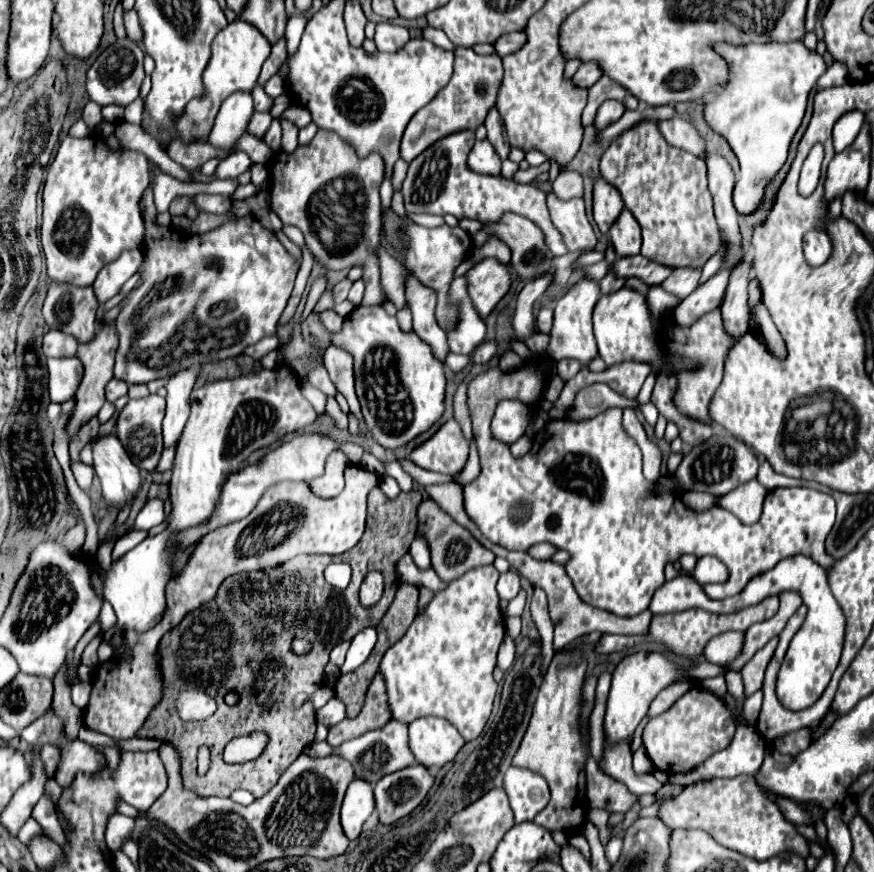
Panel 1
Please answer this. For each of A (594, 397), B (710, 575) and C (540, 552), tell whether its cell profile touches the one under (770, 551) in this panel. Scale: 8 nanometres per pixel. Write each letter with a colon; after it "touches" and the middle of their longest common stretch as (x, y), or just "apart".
A: touches (583, 420)
B: touches (722, 563)
C: touches (542, 542)

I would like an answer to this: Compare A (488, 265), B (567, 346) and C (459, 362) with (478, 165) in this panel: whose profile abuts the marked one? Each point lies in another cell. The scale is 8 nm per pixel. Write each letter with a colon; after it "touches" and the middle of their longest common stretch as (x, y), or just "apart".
A: apart
B: apart
C: apart

